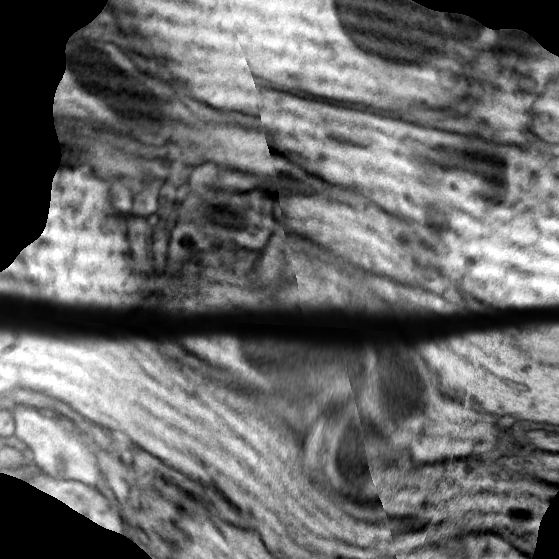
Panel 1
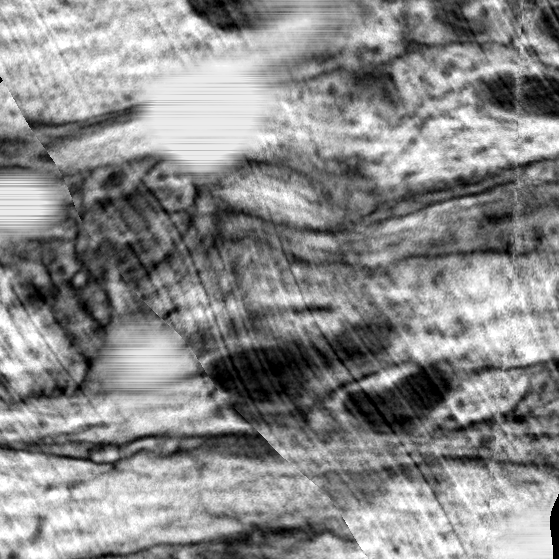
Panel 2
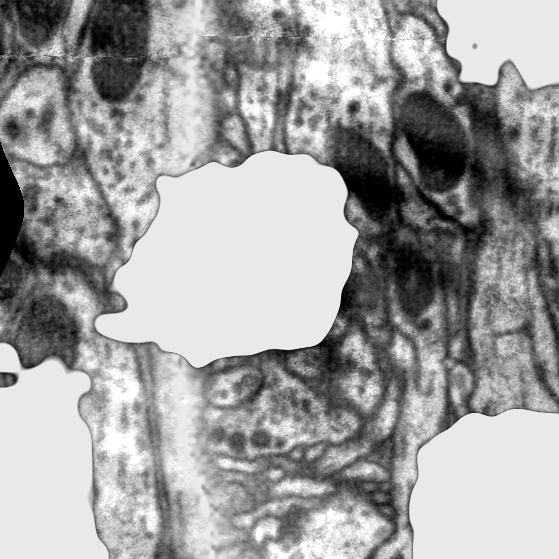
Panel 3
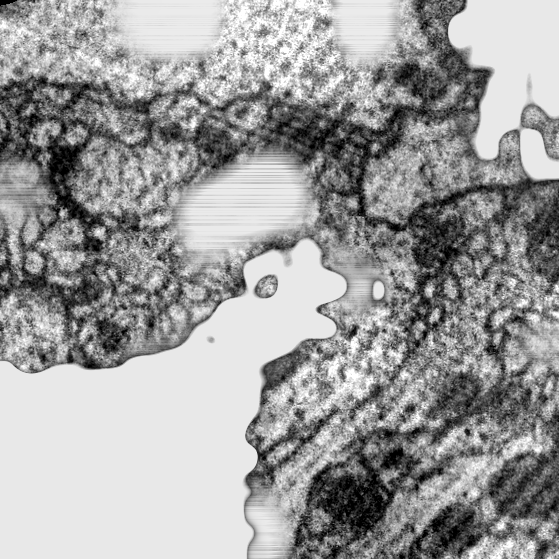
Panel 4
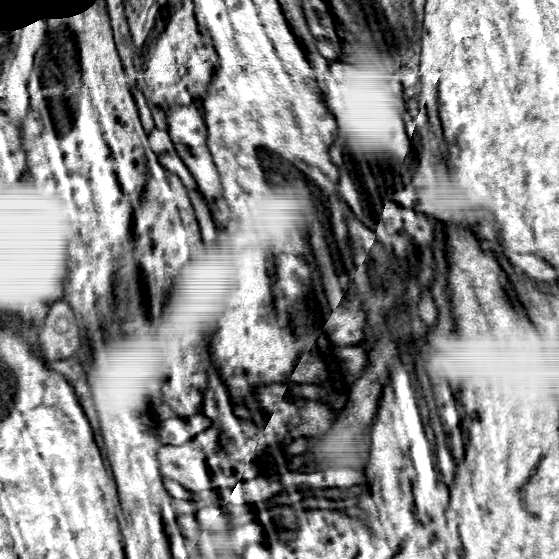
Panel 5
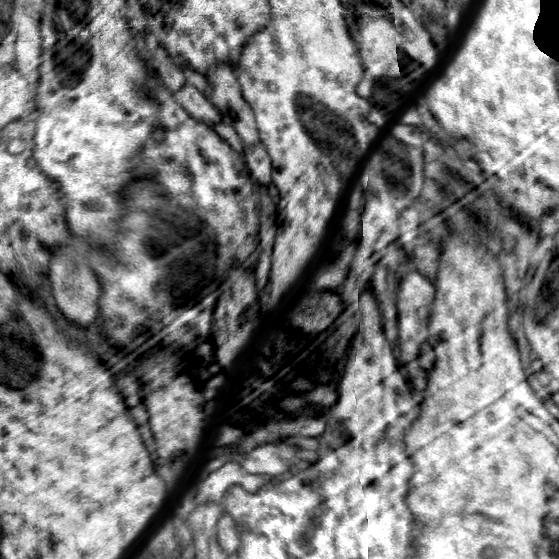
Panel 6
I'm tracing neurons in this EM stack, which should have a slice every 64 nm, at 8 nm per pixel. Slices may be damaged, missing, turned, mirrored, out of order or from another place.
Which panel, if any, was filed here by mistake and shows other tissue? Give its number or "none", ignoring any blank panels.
4

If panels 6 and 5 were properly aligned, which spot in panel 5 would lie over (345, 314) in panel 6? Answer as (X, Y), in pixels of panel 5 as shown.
(376, 369)

